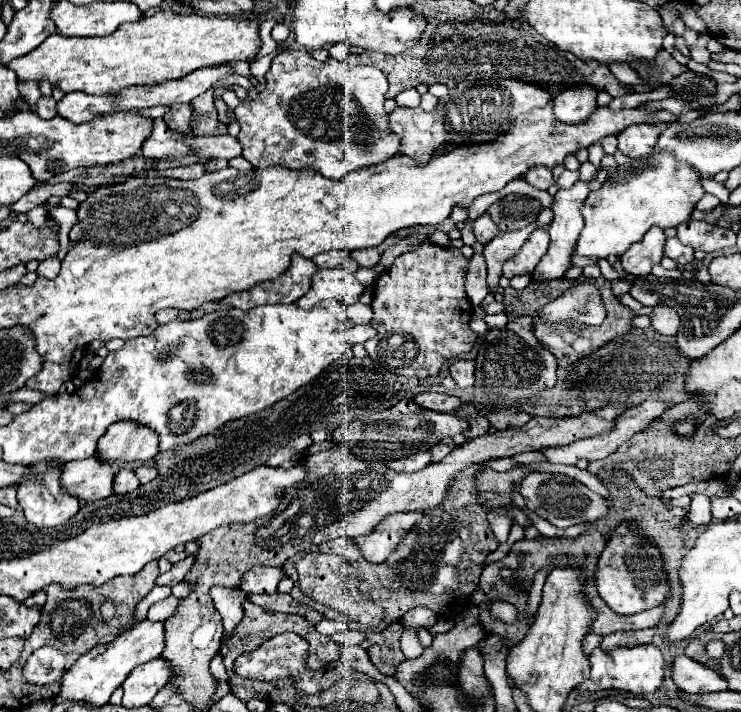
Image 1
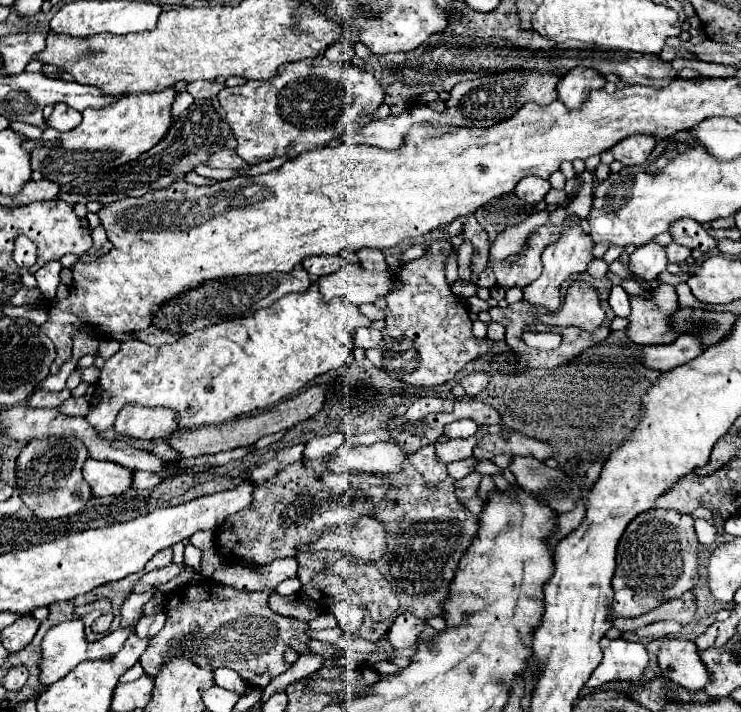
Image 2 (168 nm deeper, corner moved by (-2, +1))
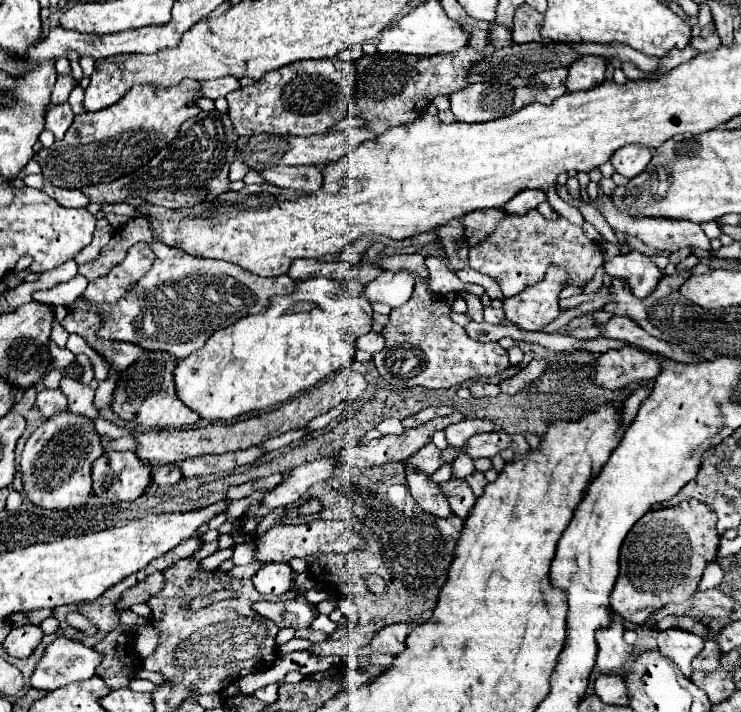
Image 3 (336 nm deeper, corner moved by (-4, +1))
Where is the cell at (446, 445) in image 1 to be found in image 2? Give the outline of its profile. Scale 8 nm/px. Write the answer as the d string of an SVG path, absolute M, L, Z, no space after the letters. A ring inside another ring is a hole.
M427 445L411 455L411 465L423 475L425 483L441 483L447 479L447 465L435 459L433 445Z

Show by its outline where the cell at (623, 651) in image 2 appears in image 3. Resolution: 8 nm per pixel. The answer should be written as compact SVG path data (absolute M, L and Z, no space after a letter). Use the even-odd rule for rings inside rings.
M611 615L611 627L597 631L597 669L601 673L611 673L613 669L623 669L627 659L633 655L633 645L623 641L623 619Z

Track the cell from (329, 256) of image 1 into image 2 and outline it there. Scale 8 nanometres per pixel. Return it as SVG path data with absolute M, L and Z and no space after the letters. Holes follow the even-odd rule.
M319 255L303 259L301 265L303 265L303 269L309 273L311 279L317 279L317 277L321 277L321 275L327 275L327 273L333 273L339 270L346 266L347 262L339 255Z

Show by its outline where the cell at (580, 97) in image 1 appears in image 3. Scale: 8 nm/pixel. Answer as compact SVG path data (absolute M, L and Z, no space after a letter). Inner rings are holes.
M581 57L569 67L567 91L591 89L605 81L605 59L603 57Z

